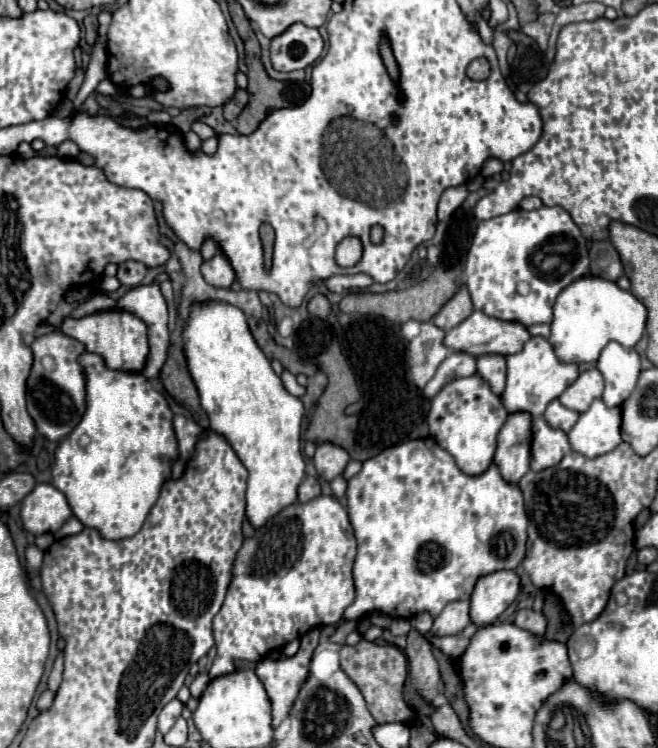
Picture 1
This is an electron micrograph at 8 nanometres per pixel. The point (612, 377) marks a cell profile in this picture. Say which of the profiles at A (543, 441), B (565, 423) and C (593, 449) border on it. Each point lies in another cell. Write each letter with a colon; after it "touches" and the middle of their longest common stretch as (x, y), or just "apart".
A: apart
B: apart
C: touches (608, 405)

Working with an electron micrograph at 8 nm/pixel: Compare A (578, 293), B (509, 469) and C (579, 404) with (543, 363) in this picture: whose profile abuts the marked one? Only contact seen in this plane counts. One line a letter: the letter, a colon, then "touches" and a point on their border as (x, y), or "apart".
A: touches (557, 354)
B: touches (522, 410)
C: touches (569, 384)

